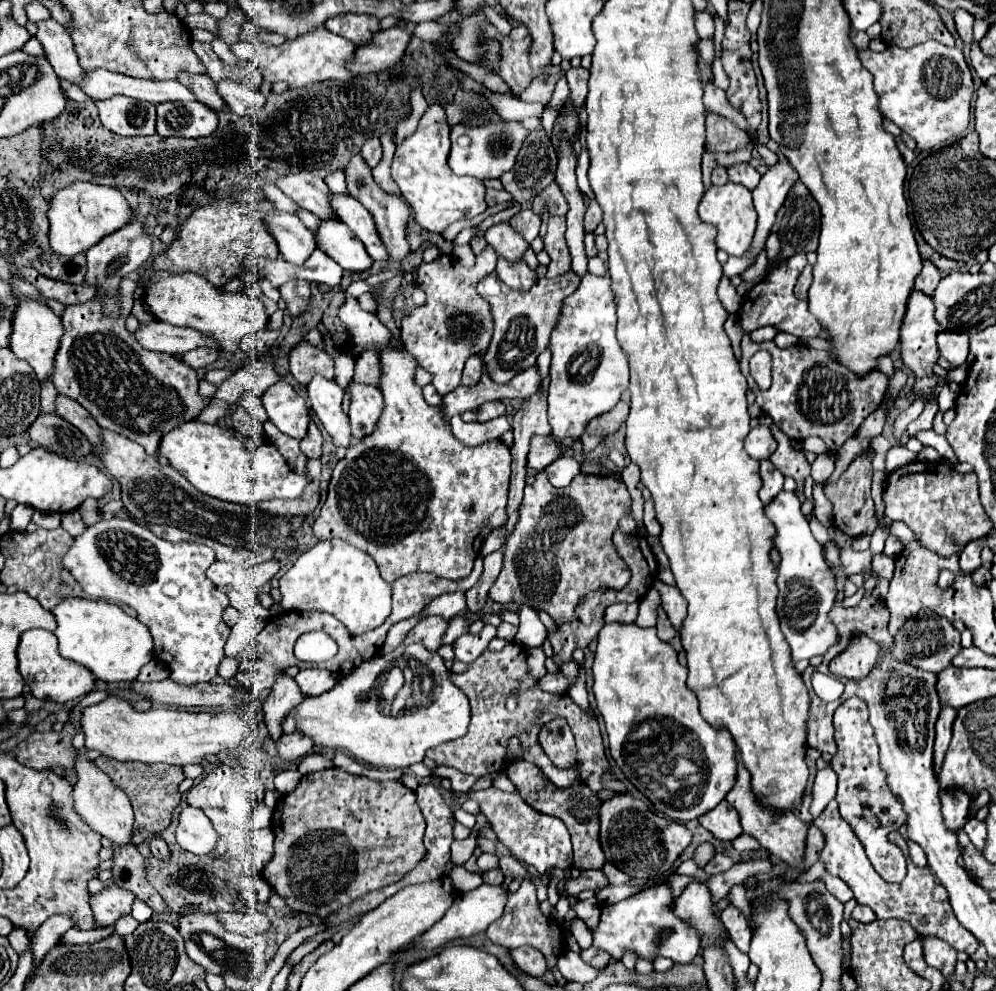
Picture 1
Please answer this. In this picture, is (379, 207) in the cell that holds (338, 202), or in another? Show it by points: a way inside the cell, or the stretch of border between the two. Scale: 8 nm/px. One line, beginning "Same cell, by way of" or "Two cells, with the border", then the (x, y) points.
Two cells, with the border (350, 195), (356, 198), (372, 214), (374, 225), (377, 225), (379, 236), (388, 250), (390, 259)

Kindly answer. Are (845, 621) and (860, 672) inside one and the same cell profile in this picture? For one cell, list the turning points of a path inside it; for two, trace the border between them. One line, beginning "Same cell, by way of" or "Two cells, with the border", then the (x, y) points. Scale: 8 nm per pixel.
Two cells, with the border (831, 674), (829, 664), (849, 647), (854, 637), (860, 635), (868, 636), (870, 639), (878, 642), (884, 650)

